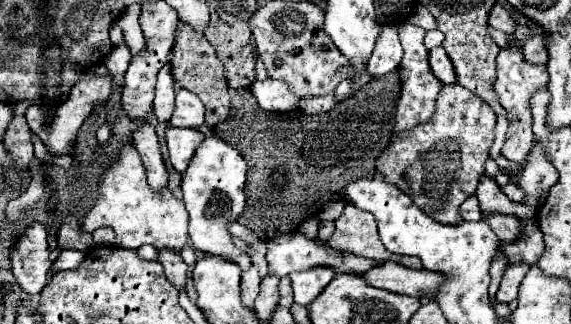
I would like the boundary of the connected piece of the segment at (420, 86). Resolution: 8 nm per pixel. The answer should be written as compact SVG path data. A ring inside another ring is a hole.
M411 23L399 25L399 39L403 45L403 61L399 65L399 73L401 73L403 85L401 85L401 99L397 105L397 117L395 117L395 129L393 129L395 135L407 129L413 129L415 125L423 121L429 121L435 113L435 101L441 89L441 81L431 75L429 61L427 61L427 47L423 45L423 37L425 37L425 31L419 27Z

